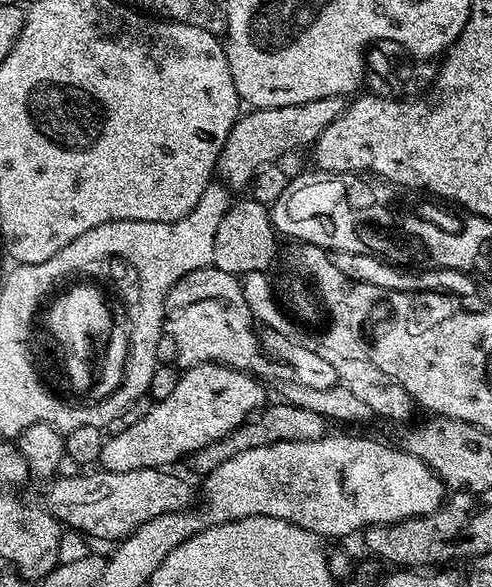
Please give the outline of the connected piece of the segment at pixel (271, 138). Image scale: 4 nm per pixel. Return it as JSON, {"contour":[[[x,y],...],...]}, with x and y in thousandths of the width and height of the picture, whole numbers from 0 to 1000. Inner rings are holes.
{"contour":[[[671,164],[636,174],[612,174],[604,181],[563,181],[522,184],[488,196],[465,221],[457,245],[445,262],[441,300],[463,322],[494,320],[541,279],[557,276],[565,266],[591,259],[598,252],[638,247],[638,242],[697,193],[701,177],[691,165]]]}

